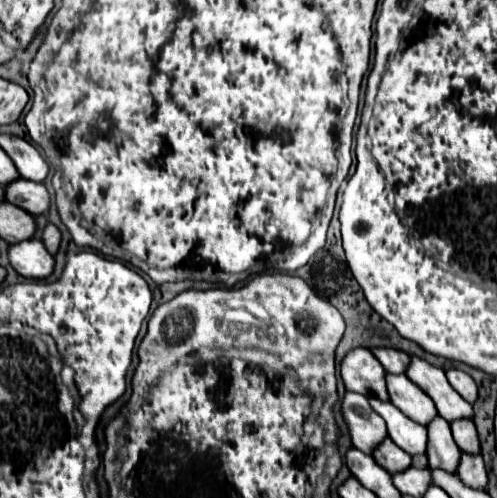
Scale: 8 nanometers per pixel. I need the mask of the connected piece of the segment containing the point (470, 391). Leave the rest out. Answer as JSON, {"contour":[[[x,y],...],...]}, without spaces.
{"contour":[[[448,369],[446,371],[446,377],[450,381],[450,385],[468,401],[476,401],[476,383],[474,379],[466,373],[466,371],[460,371],[460,369]]]}

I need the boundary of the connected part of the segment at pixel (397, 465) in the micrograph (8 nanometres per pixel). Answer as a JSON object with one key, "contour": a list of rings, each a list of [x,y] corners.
{"contour":[[[388,437],[376,445],[376,449],[372,451],[372,457],[378,465],[382,465],[388,473],[396,473],[400,469],[408,469],[412,463],[412,457],[406,455],[398,445],[394,445]]]}

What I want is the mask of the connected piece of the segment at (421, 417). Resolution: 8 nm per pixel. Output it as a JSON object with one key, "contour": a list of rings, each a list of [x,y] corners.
{"contour":[[[386,373],[386,385],[390,401],[412,421],[426,425],[432,417],[436,417],[436,407],[432,399],[418,385],[408,381],[404,373]]]}

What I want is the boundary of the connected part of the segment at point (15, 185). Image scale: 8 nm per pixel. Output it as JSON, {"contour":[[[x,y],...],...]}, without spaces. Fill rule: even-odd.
{"contour":[[[16,179],[12,183],[8,183],[4,187],[6,193],[6,201],[14,203],[16,207],[32,213],[32,215],[40,215],[48,209],[50,205],[50,197],[48,191],[42,183],[34,183],[28,179]]]}

